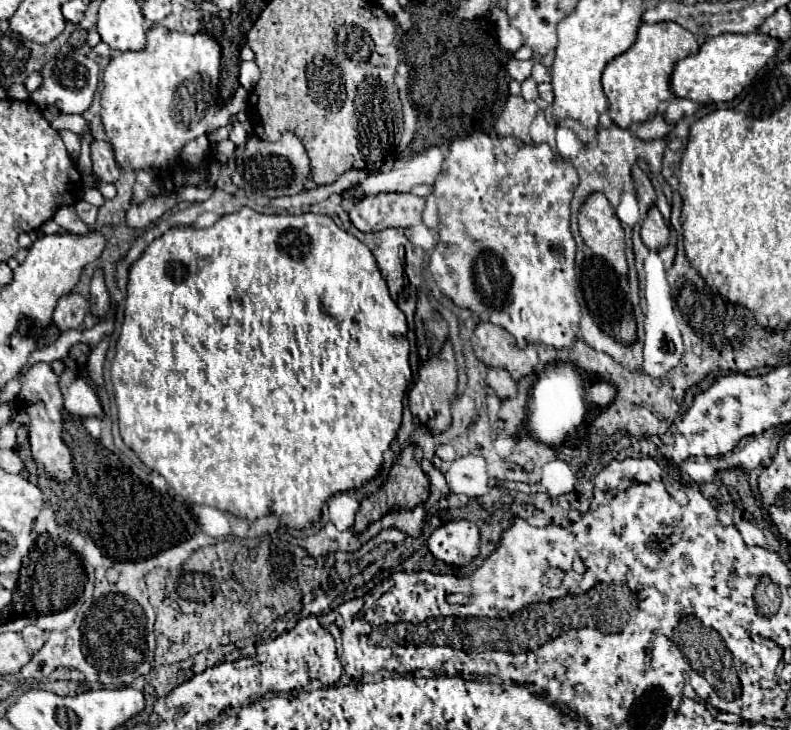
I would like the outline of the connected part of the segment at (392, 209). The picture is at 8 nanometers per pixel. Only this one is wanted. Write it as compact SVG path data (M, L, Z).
M381 193L377 197L365 197L349 211L351 223L363 231L381 231L387 227L413 227L421 223L425 197L413 193Z

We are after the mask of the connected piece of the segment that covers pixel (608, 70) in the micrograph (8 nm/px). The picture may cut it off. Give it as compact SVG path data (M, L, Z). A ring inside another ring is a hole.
M655 23L655 25L639 25L637 41L621 55L617 55L611 63L607 63L603 71L603 91L609 101L609 117L621 129L629 129L635 123L647 121L651 115L659 111L659 105L673 97L671 91L671 73L675 63L695 55L699 51L699 43L693 33L683 29L677 23Z

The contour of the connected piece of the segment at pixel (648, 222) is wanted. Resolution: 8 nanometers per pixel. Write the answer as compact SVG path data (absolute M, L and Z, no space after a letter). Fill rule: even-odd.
M653 207L649 211L649 215L645 217L643 227L641 227L641 239L647 245L647 249L651 249L651 251L659 251L659 249L667 247L667 243L669 243L669 227L665 225L665 221L663 221L657 207Z

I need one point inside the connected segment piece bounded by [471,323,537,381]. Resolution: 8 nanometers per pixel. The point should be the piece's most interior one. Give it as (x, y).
(494, 346)

